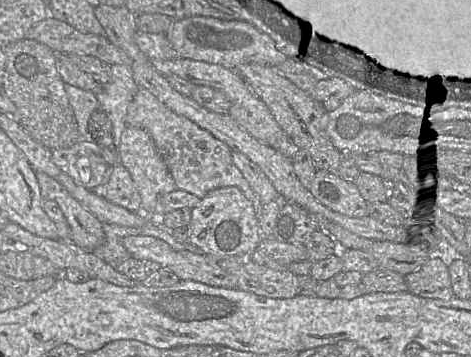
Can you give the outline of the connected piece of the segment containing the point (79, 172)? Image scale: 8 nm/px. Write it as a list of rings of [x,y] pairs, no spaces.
[[[89,138],[69,148],[53,150],[52,160],[77,185],[90,190],[97,190],[108,167],[100,147]]]

